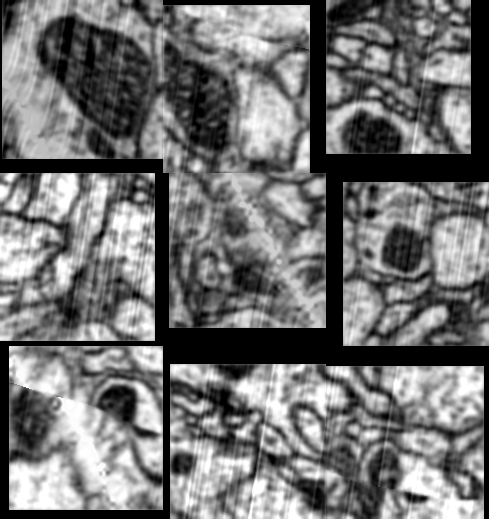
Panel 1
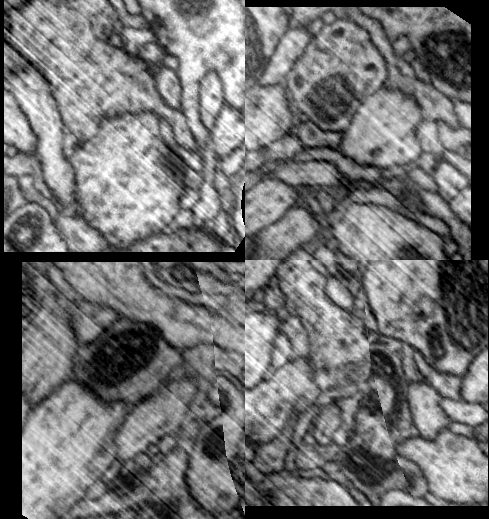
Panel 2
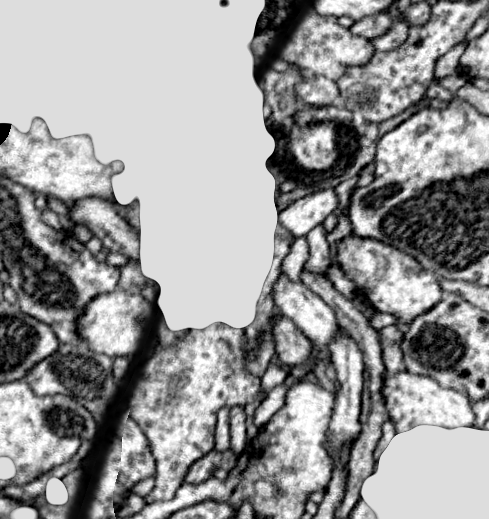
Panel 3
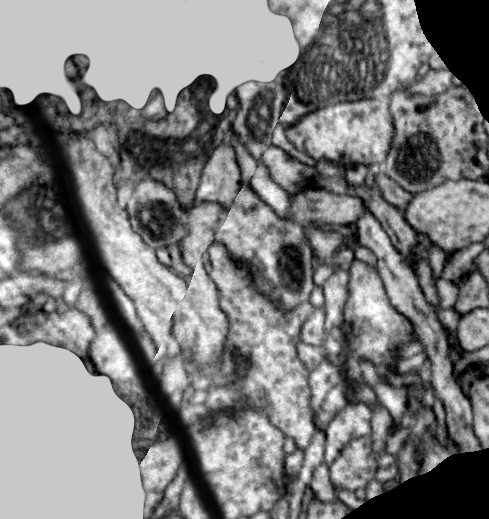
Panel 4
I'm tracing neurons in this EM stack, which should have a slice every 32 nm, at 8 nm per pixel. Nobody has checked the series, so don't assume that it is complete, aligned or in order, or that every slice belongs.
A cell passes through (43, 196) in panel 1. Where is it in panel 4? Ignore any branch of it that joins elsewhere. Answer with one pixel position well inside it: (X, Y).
(320, 205)

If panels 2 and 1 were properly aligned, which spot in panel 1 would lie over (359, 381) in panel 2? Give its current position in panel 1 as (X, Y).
(209, 213)

